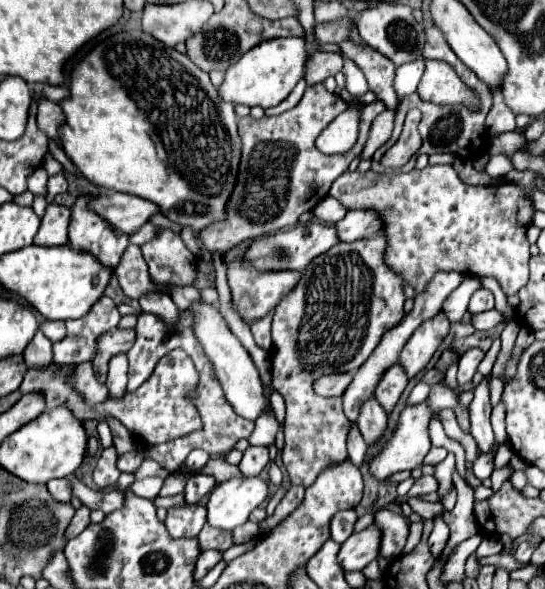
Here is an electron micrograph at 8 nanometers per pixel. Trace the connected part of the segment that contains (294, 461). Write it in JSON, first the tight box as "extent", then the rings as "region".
{"extent":[271,234,405,488],"region":[[[377,234],[373,238],[363,238],[355,242],[339,242],[329,252],[317,256],[303,272],[295,290],[281,300],[277,312],[273,316],[273,356],[271,356],[271,378],[275,378],[275,390],[285,398],[287,414],[285,414],[285,450],[283,464],[289,472],[291,484],[299,484],[309,488],[317,476],[331,466],[341,464],[347,458],[347,434],[351,422],[343,412],[341,397],[323,398],[313,392],[313,380],[317,376],[333,374],[333,372],[351,372],[357,370],[373,352],[373,348],[381,342],[383,334],[395,328],[405,312],[403,312],[403,280],[389,270],[383,260],[385,252],[385,236]]]}

